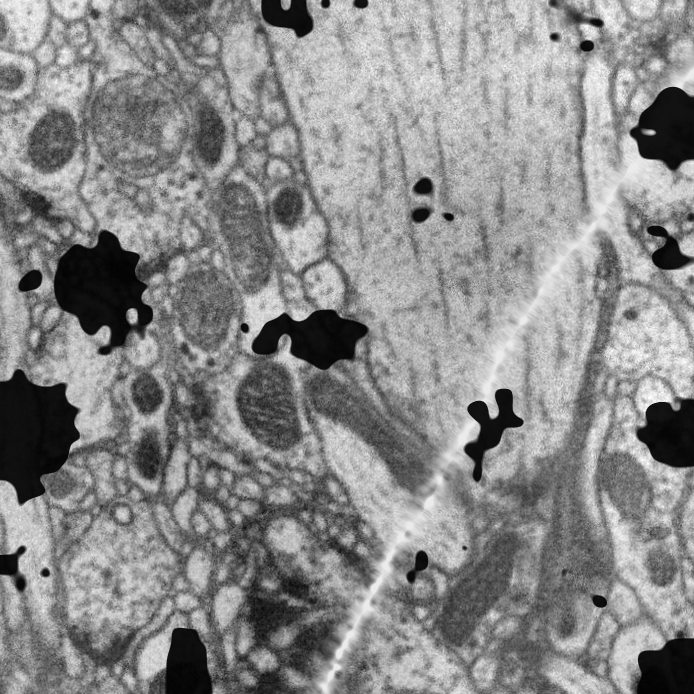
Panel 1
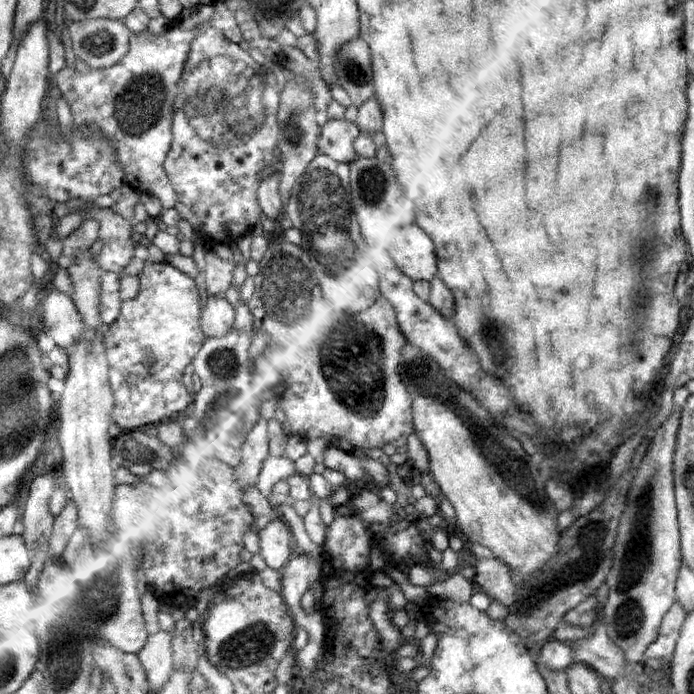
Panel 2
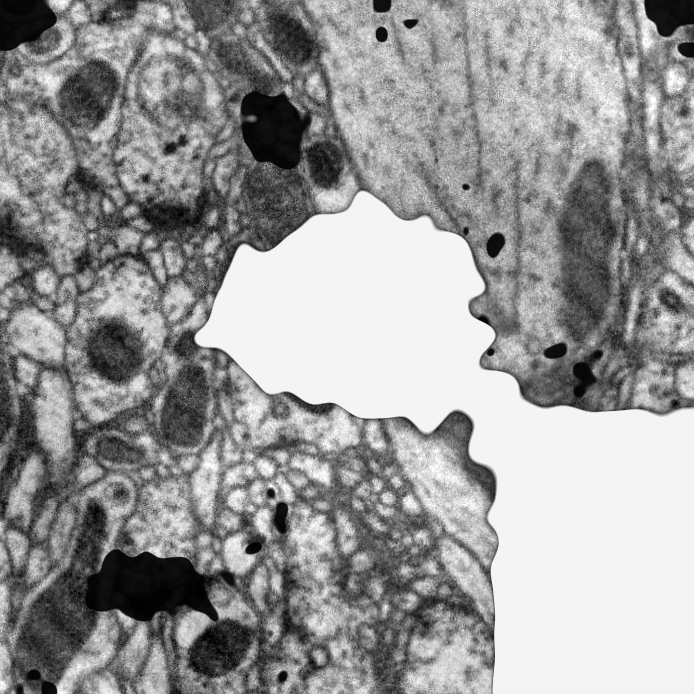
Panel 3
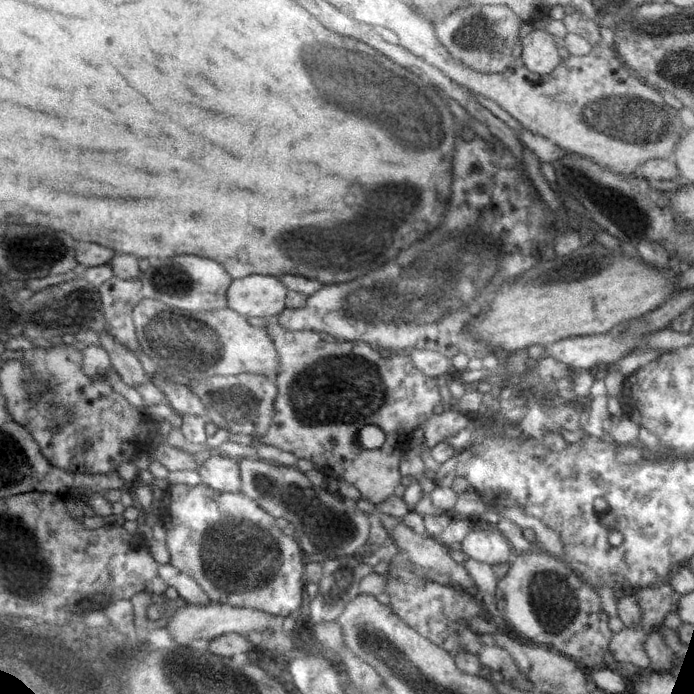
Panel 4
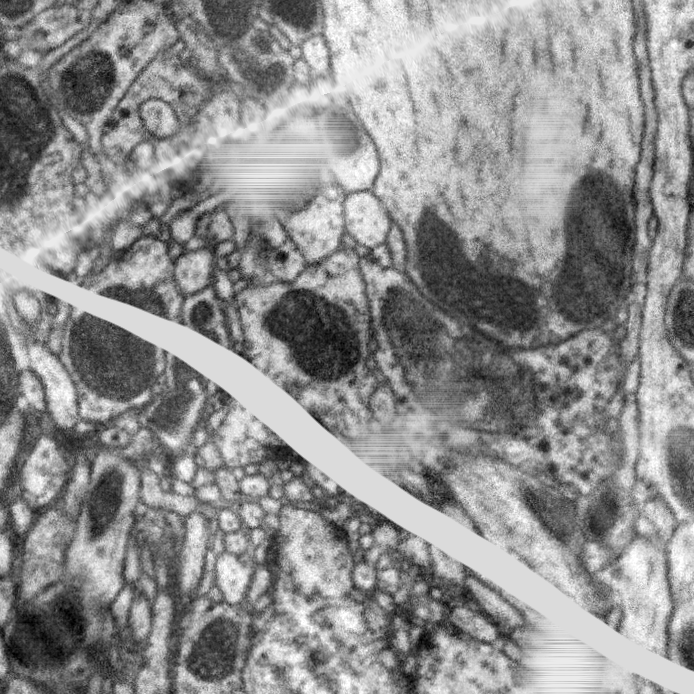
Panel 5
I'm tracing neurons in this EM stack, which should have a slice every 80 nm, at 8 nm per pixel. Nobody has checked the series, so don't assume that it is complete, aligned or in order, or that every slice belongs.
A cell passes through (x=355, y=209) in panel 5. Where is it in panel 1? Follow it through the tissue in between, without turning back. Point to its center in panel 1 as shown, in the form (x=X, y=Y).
(x=324, y=285)

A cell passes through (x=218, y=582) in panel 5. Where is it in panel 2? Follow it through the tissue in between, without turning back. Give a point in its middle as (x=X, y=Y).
(x=274, y=543)

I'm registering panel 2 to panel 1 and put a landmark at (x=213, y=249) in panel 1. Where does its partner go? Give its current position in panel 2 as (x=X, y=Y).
(x=296, y=228)

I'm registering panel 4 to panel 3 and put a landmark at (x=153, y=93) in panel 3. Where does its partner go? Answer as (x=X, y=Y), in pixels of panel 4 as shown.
(x=32, y=402)

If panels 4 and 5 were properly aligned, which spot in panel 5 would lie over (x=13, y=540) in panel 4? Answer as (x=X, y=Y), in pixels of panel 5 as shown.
(x=19, y=137)

